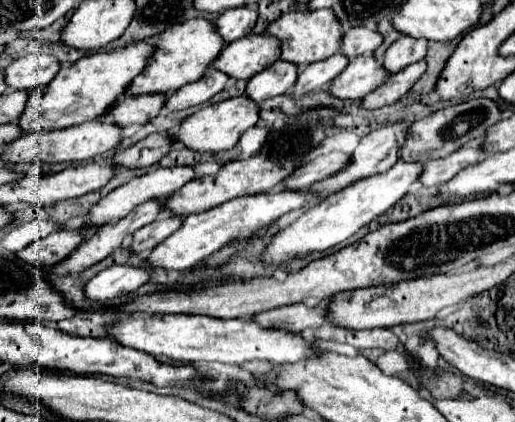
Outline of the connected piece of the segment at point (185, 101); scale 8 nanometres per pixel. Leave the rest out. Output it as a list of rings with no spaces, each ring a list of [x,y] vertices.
[[[209,69],[199,81],[189,83],[181,89],[177,89],[173,95],[167,97],[167,107],[171,109],[187,109],[193,105],[207,103],[213,95],[221,93],[227,85],[229,77],[217,69]]]

